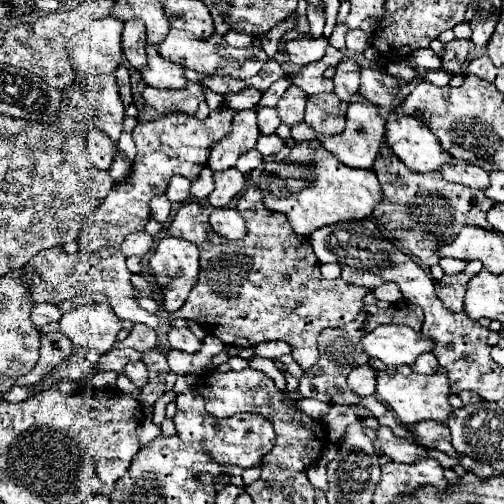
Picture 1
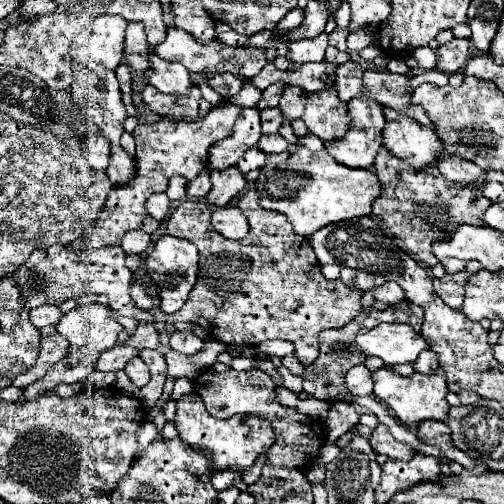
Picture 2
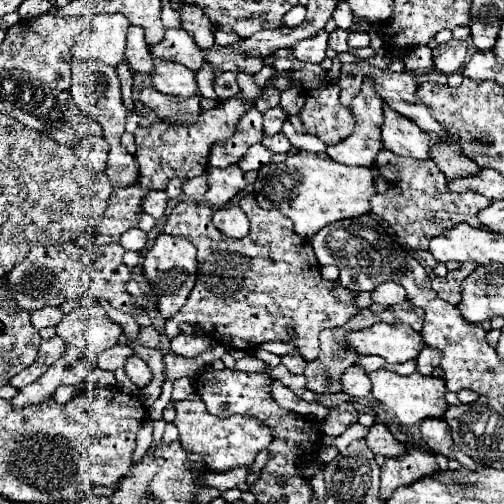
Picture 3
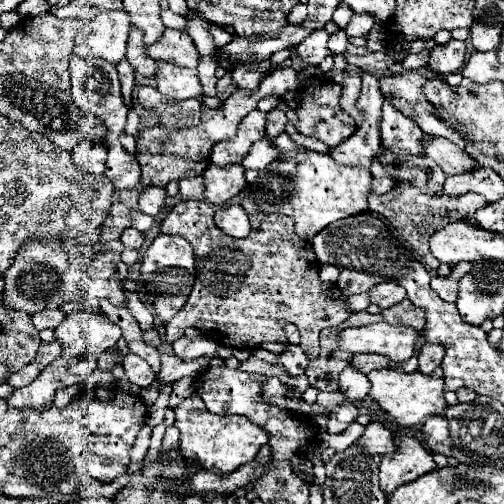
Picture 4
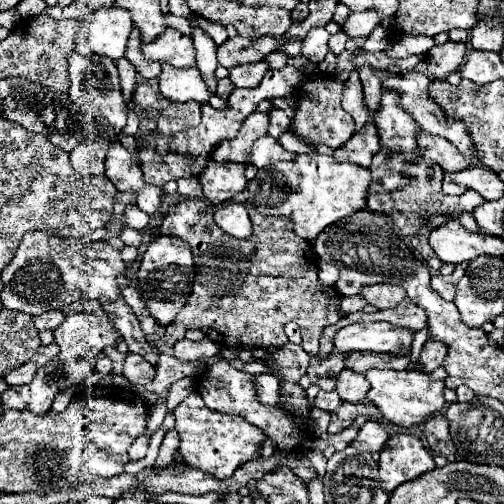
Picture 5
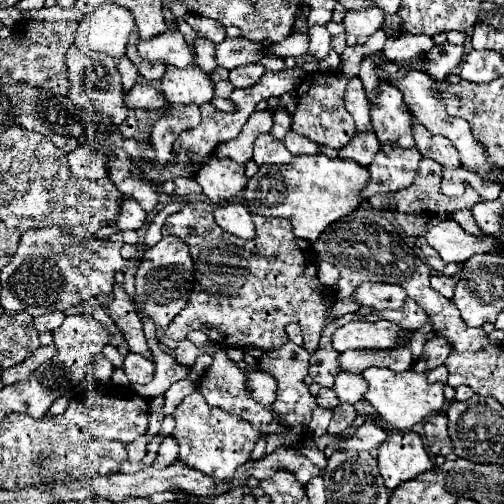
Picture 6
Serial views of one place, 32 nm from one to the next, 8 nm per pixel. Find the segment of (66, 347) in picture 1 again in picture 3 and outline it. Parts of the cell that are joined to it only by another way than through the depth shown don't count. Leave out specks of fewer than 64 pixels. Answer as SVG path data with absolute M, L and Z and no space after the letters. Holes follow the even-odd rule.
M52 336L50 340L42 340L40 344L40 352L38 352L38 360L30 366L24 368L20 374L16 374L10 384L14 388L24 388L28 384L32 384L34 380L38 380L60 356L64 354L64 340L60 340L60 336Z

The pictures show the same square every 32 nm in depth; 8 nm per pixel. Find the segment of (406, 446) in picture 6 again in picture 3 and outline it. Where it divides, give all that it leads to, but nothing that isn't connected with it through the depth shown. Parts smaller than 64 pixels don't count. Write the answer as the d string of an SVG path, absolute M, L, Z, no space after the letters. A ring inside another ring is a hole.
M408 446L408 454L402 458L386 458L380 474L380 500L388 500L392 492L400 486L414 484L424 476L434 476L440 472L436 458L422 452L416 446Z

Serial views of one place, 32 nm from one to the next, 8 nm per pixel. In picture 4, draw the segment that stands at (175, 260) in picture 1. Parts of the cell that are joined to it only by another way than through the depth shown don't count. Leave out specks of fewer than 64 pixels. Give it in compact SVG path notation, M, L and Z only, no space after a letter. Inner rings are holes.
M160 234L152 242L152 246L144 252L144 262L142 262L140 272L142 272L144 286L146 286L148 294L152 296L156 314L162 318L162 322L168 322L186 304L186 296L190 296L190 292L192 292L192 284L196 280L194 248L182 236Z

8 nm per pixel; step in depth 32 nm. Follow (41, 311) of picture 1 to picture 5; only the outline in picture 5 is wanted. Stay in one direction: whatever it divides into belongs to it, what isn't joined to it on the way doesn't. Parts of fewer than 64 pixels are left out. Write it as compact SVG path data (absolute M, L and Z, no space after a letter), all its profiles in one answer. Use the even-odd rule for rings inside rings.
M50 310L40 316L34 316L34 326L38 330L56 330L60 322L64 322L64 314L60 310Z

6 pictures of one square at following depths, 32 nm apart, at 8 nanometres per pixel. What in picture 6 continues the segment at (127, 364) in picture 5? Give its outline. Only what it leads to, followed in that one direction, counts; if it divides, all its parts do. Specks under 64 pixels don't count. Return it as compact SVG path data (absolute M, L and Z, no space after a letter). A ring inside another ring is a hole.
M130 352L124 360L124 374L132 384L148 384L154 376L154 364L144 356L136 356Z

